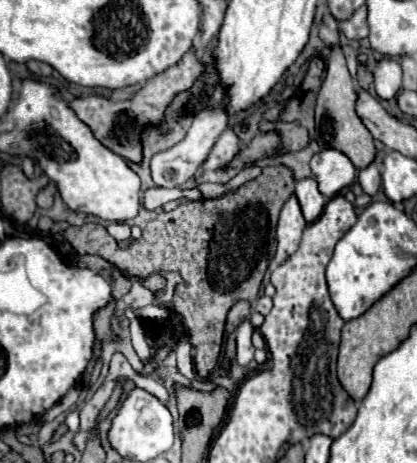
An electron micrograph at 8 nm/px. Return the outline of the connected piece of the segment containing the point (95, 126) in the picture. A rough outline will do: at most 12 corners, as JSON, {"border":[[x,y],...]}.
{"border":[[197,49],[129,99],[69,105],[119,157],[141,163],[141,133],[203,75]]}

